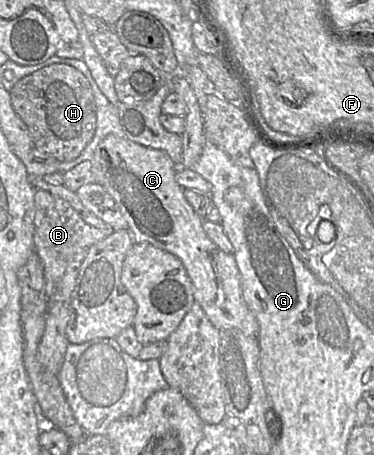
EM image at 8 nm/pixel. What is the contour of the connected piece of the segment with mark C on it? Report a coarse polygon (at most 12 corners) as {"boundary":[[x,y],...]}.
{"boundary":[[107,135],[90,160],[135,242],[176,256],[218,330],[258,337],[233,253],[162,150]]}

